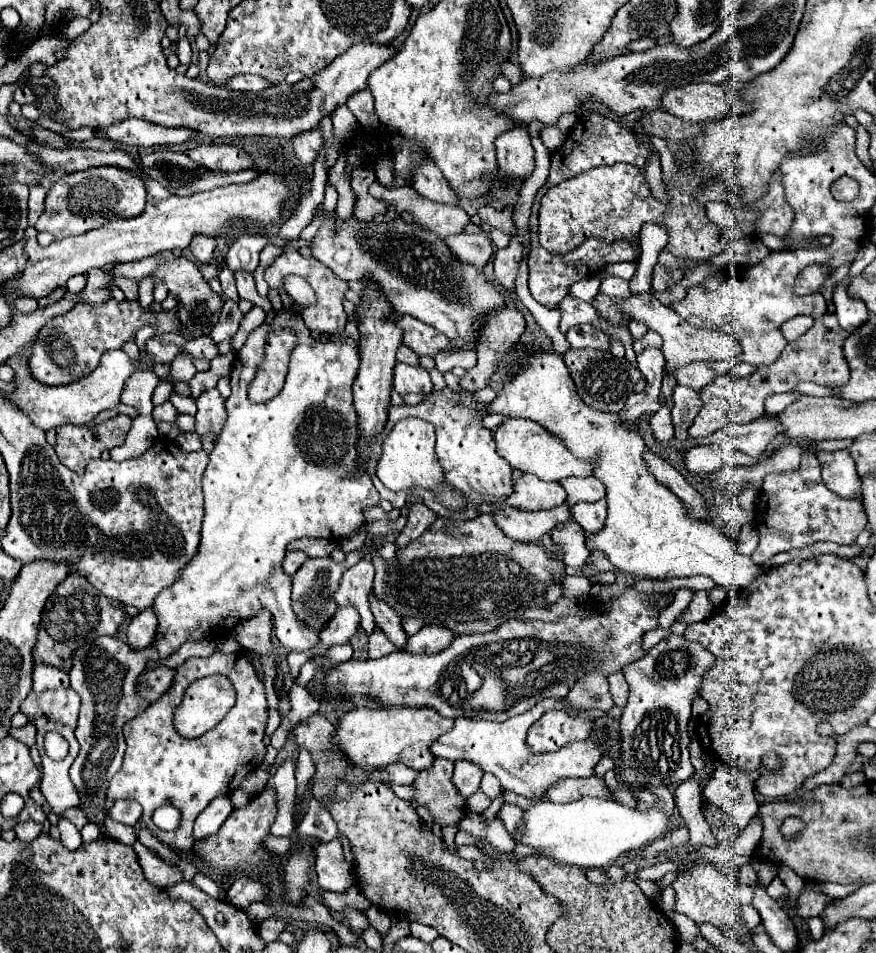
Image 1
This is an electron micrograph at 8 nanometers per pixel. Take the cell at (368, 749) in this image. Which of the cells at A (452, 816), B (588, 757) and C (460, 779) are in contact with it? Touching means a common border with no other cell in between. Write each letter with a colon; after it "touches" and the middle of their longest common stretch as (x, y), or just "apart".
A: touches (428, 766)
B: touches (437, 737)
C: apart

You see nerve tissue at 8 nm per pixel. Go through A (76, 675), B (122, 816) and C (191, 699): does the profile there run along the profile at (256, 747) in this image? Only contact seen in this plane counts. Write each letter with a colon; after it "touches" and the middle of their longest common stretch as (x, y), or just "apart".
A: touches (125, 747)
B: touches (133, 800)
C: touches (219, 721)

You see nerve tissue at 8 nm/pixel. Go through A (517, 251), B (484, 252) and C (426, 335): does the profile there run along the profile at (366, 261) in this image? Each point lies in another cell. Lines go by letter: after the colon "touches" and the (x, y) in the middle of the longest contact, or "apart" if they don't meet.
A: touches (499, 289)
B: touches (457, 258)
C: touches (427, 324)

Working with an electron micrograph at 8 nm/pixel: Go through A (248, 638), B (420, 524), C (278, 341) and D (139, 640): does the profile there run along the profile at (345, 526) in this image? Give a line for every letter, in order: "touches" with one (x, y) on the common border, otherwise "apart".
A: touches (256, 614)
B: apart
C: touches (262, 360)
D: touches (157, 625)

